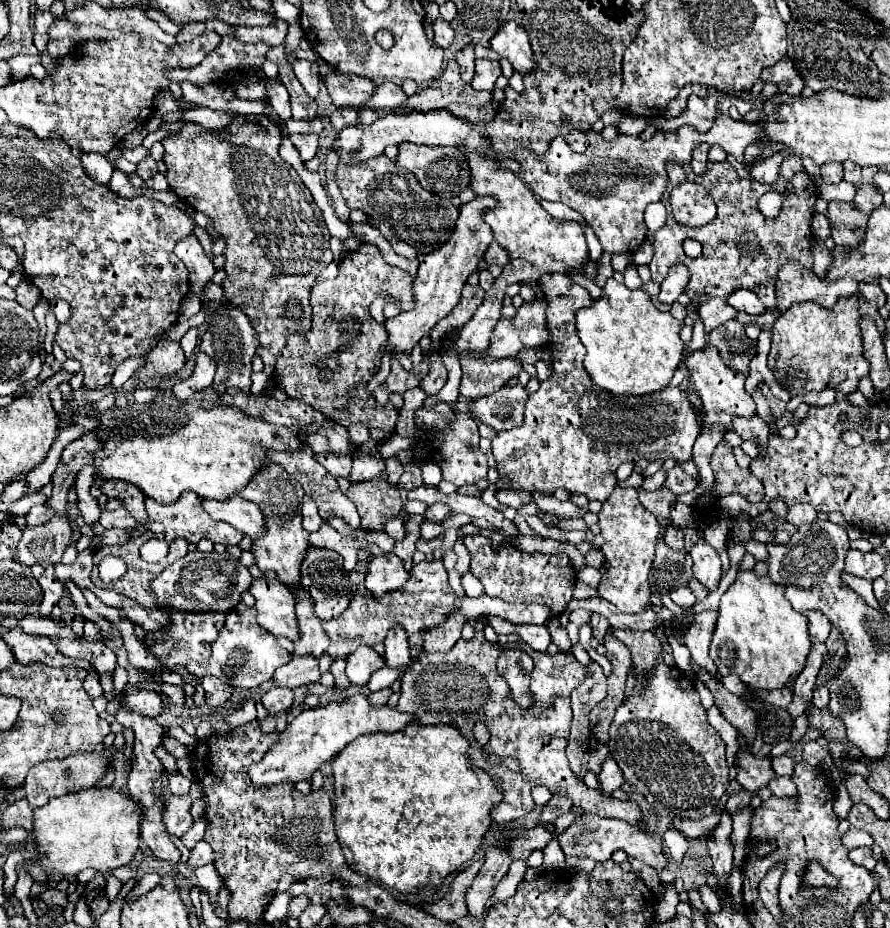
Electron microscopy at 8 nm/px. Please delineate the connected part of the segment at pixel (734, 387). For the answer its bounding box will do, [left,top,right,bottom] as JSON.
[685,346,755,426]

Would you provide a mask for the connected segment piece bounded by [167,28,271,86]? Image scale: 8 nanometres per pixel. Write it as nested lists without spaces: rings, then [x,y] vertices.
[[[229,28],[223,38],[221,38],[221,44],[209,54],[205,56],[205,60],[193,68],[187,68],[187,70],[179,70],[179,68],[171,68],[167,72],[169,80],[175,80],[175,82],[191,82],[195,86],[205,86],[205,84],[213,84],[213,82],[219,82],[219,80],[231,80],[231,74],[235,72],[251,72],[251,70],[259,70],[261,64],[265,62],[265,54],[269,52],[269,44],[265,42],[257,42],[257,44],[249,44],[249,42],[241,42],[233,36],[233,28]]]

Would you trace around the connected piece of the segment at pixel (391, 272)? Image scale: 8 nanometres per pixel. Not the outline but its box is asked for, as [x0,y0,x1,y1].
[273,244,413,442]

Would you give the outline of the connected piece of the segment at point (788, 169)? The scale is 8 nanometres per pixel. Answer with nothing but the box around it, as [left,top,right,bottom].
[781,156,805,176]

